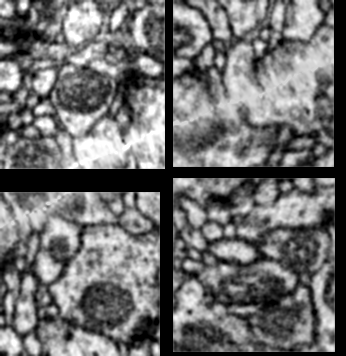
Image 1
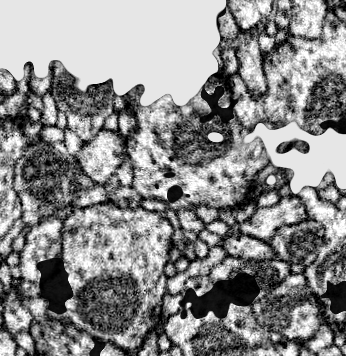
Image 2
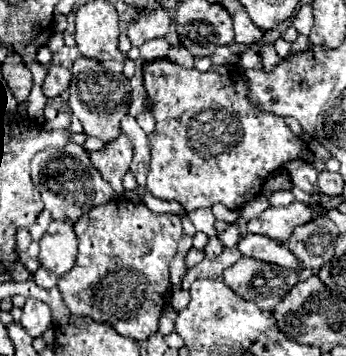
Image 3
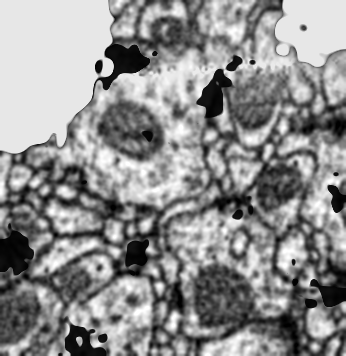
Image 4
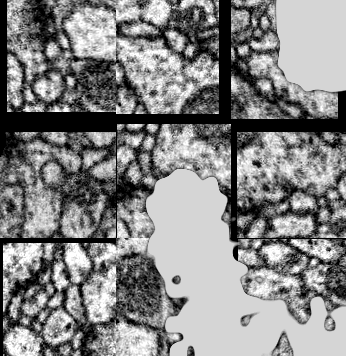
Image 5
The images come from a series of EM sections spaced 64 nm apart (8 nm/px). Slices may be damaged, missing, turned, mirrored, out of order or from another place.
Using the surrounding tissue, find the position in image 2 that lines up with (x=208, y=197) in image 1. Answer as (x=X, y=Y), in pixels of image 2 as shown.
(x=214, y=195)

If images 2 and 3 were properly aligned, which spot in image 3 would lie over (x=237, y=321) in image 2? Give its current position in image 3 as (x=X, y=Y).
(x=250, y=330)

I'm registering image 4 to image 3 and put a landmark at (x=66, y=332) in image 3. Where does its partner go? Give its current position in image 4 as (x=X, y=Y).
(x=287, y=333)

